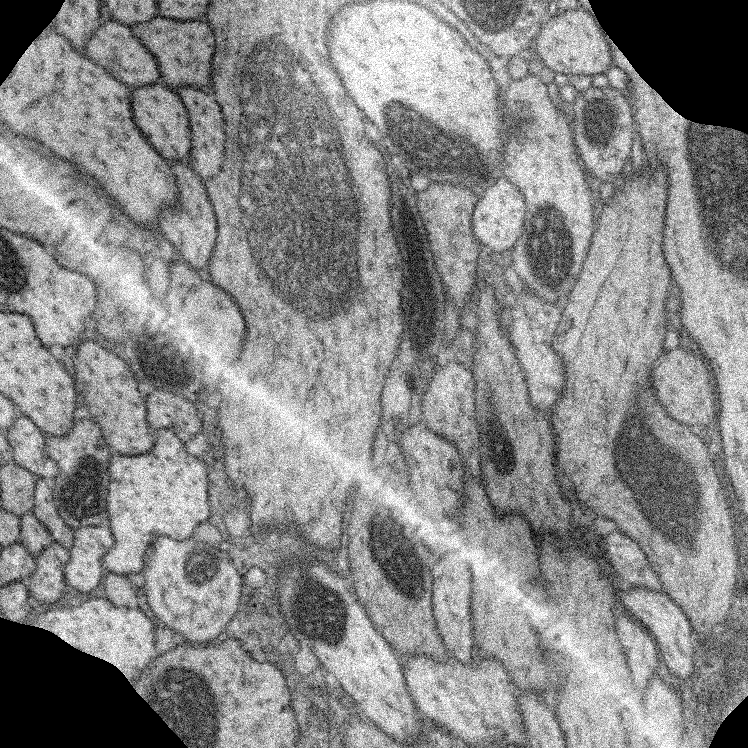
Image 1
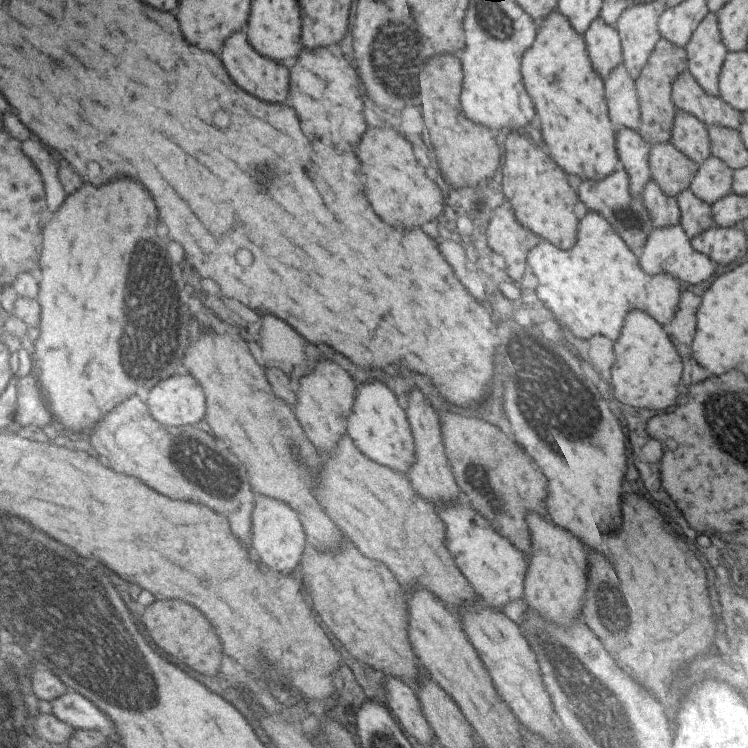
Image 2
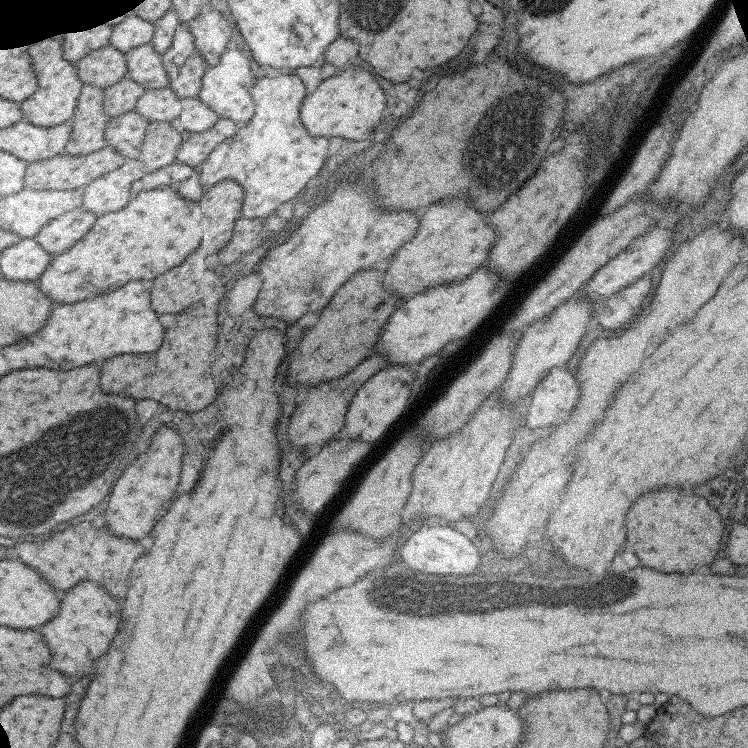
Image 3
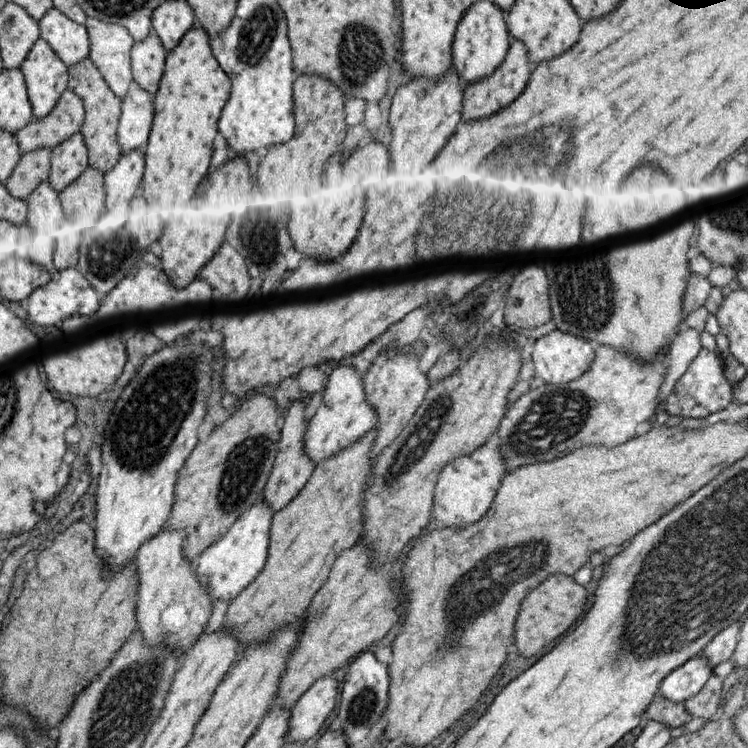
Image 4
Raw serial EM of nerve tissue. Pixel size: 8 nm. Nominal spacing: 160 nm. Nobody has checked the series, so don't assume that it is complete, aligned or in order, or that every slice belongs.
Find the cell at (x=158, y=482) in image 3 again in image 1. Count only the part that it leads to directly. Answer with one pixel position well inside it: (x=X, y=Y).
(x=213, y=329)

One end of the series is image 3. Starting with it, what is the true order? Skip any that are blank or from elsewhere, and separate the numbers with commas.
3, 2, 4, 1

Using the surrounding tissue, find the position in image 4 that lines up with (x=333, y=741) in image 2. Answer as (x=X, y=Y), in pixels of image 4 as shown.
(x=409, y=721)

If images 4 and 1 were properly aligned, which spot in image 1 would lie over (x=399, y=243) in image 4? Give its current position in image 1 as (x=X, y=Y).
(x=268, y=264)

